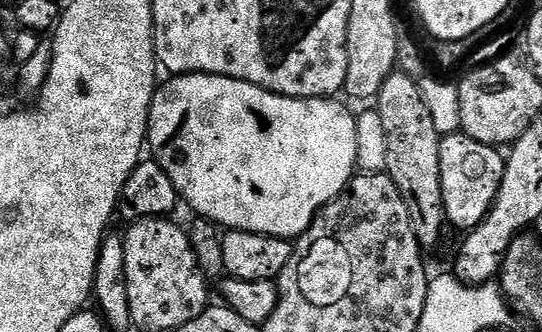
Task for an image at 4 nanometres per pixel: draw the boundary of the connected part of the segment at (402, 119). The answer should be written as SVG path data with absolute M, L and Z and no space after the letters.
M394 72L382 84L382 90L374 99L374 108L378 116L382 116L382 129L386 132L386 172L394 184L398 184L398 192L402 192L402 200L406 200L406 208L410 212L410 224L414 224L414 236L418 236L421 247L431 252L440 242L446 231L444 205L442 204L442 160L440 159L440 140L442 135L434 126L429 105L423 99L420 83L409 74Z

